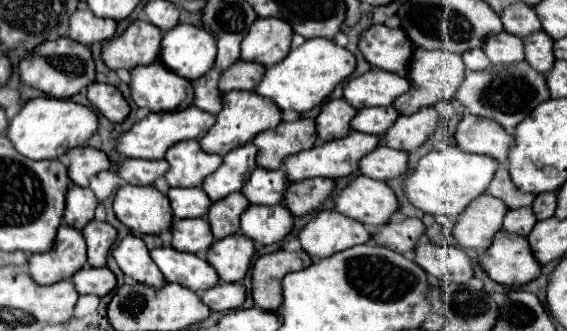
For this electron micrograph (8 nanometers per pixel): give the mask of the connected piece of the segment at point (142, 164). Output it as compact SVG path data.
M124 159L118 167L118 177L124 183L132 185L152 185L158 177L162 177L168 169L164 159Z

